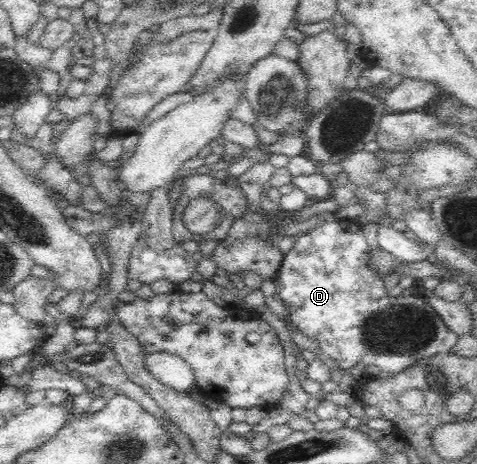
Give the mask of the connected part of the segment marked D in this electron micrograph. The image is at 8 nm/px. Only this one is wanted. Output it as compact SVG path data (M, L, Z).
M326 220L322 226L310 234L298 238L294 248L286 257L275 278L275 285L280 298L289 310L289 320L293 326L318 344L325 356L329 356L343 369L354 366L376 366L381 376L394 378L418 365L420 361L431 360L439 354L449 354L459 336L446 326L434 307L422 293L409 293L406 305L404 298L397 298L389 293L384 283L384 276L373 268L368 261L370 248L357 221Z

